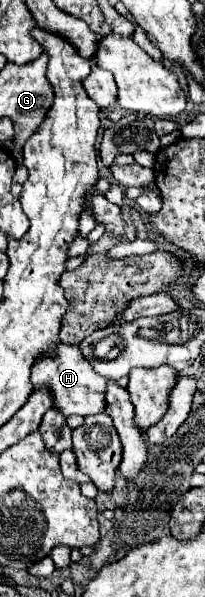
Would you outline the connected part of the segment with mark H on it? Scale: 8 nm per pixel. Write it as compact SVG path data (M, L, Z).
M58 343L54 349L54 355L38 357L32 365L30 379L32 379L34 391L40 389L42 385L48 387L54 409L60 411L64 417L70 417L70 415L86 417L86 415L96 415L96 413L104 411L104 393L106 393L108 381L102 379L102 375L94 373L90 363L86 363L86 359L82 357L80 347L76 347L76 345Z

